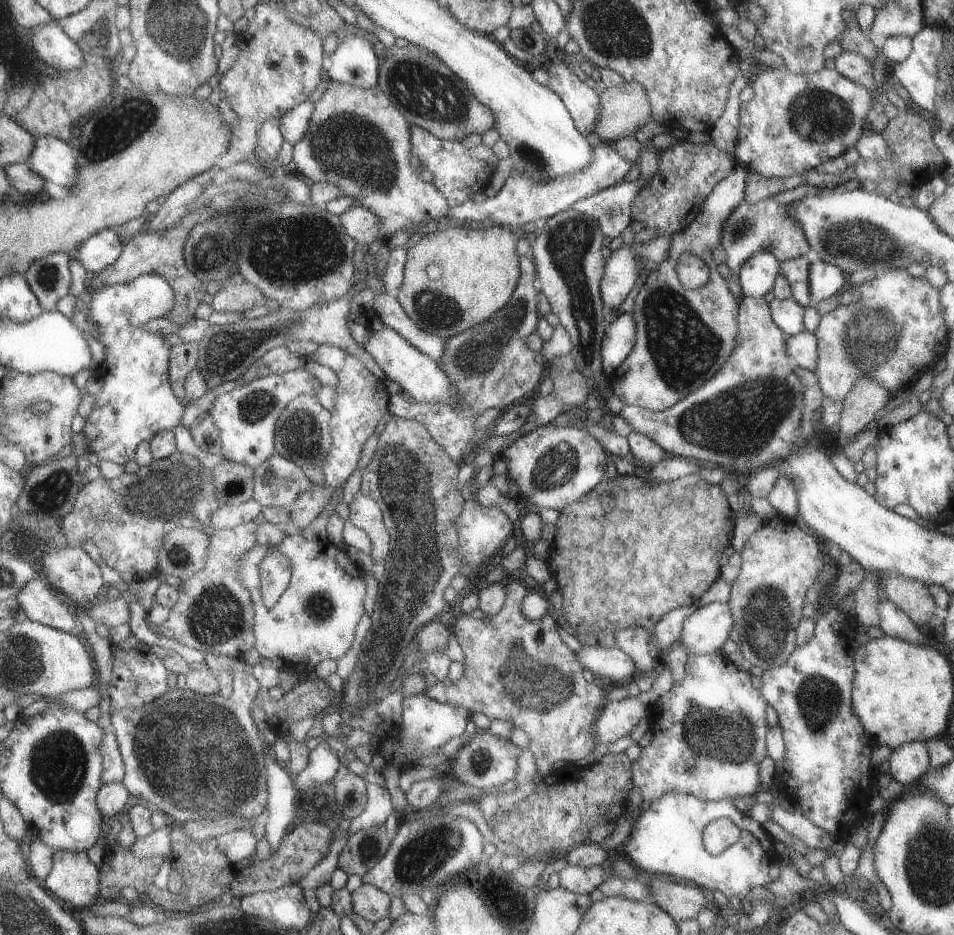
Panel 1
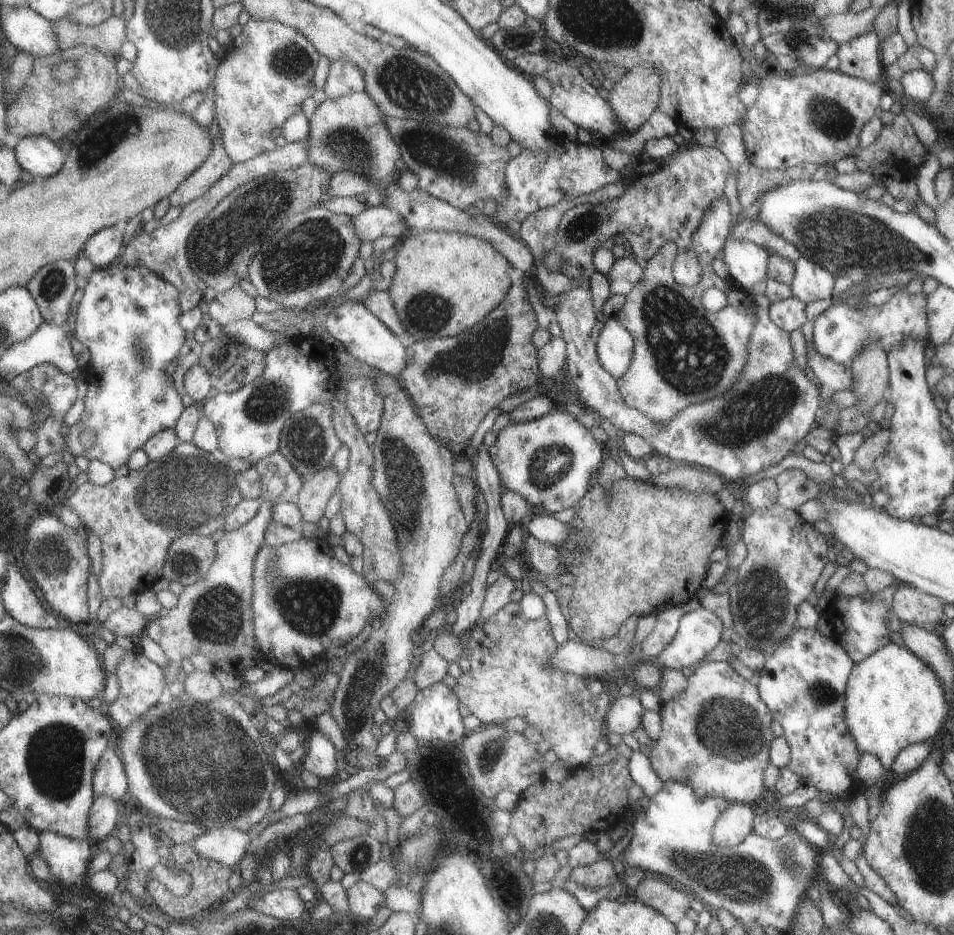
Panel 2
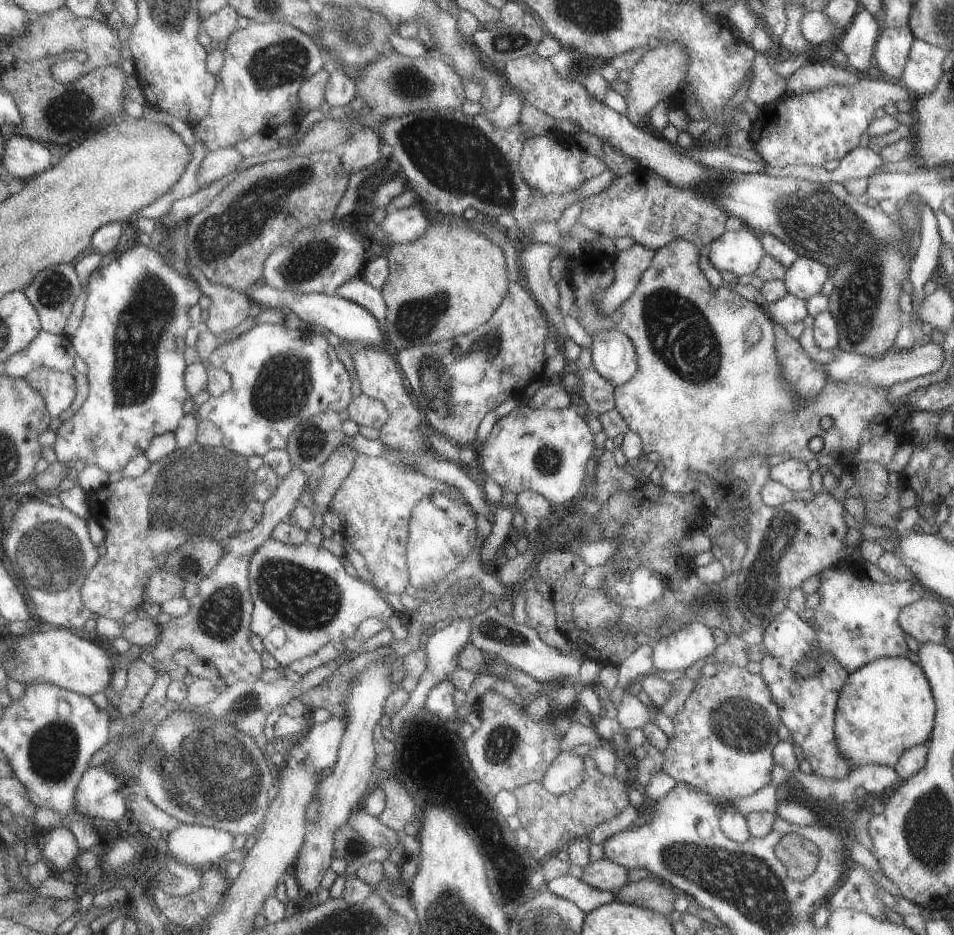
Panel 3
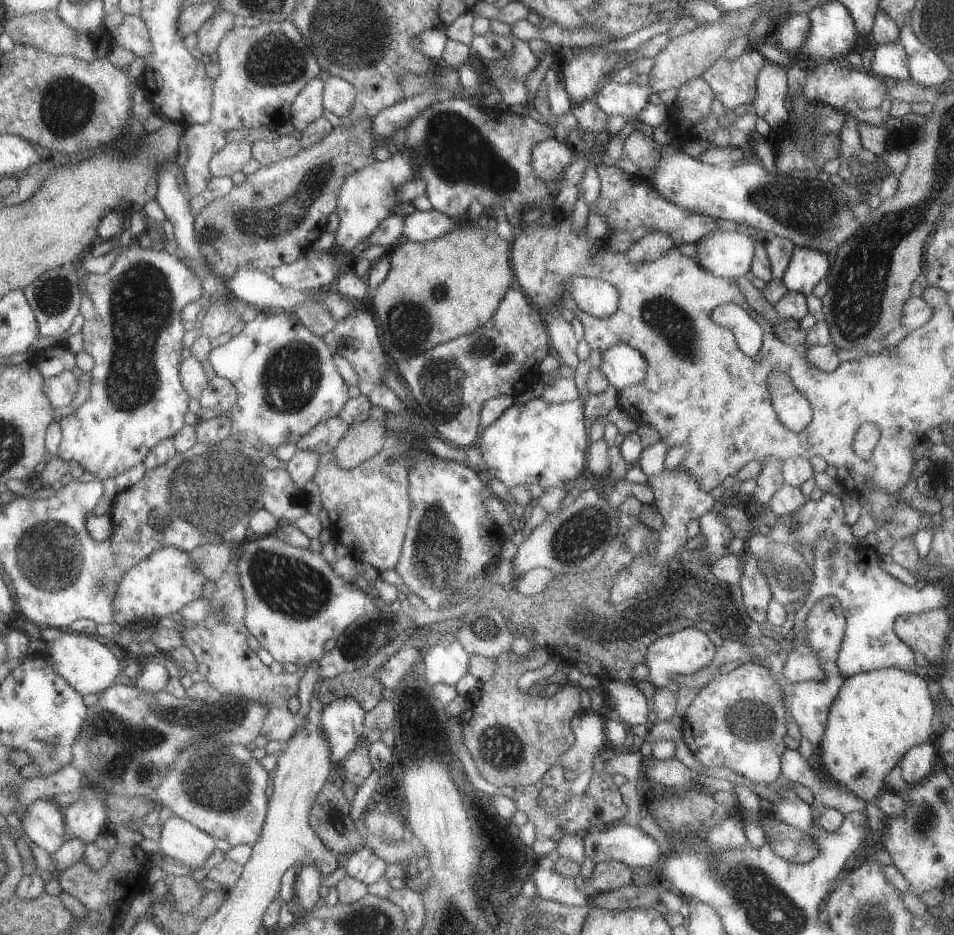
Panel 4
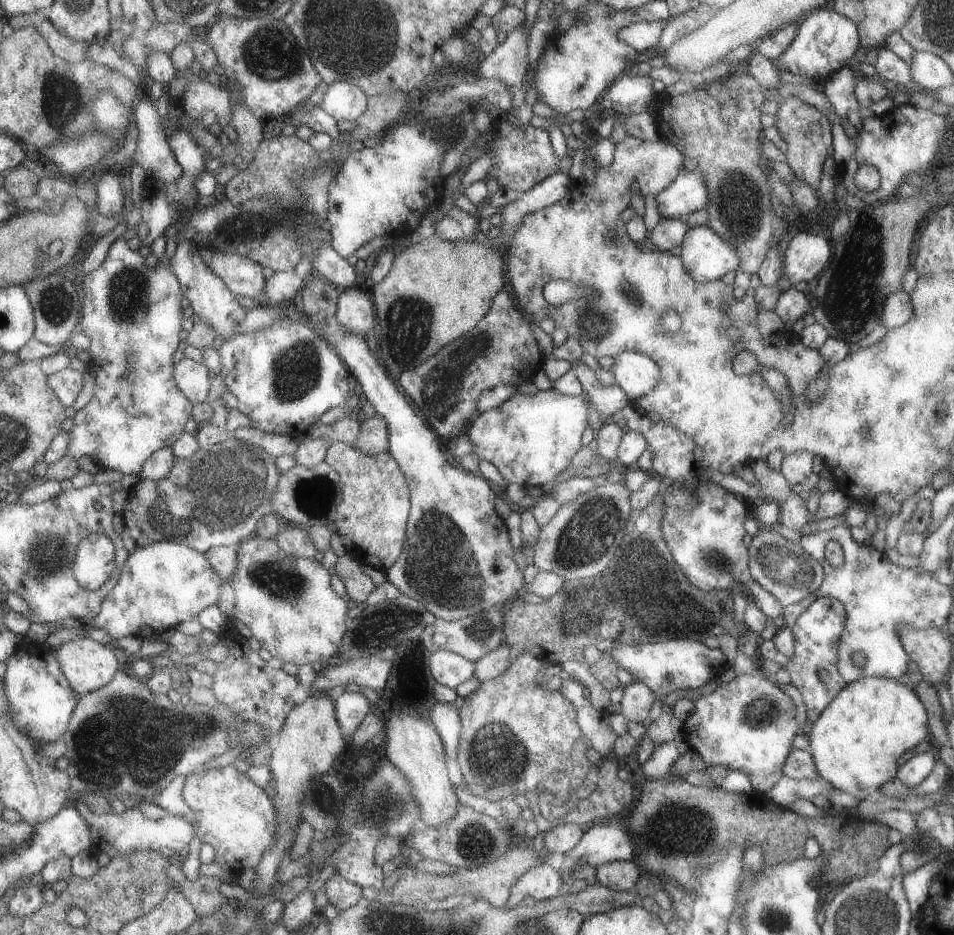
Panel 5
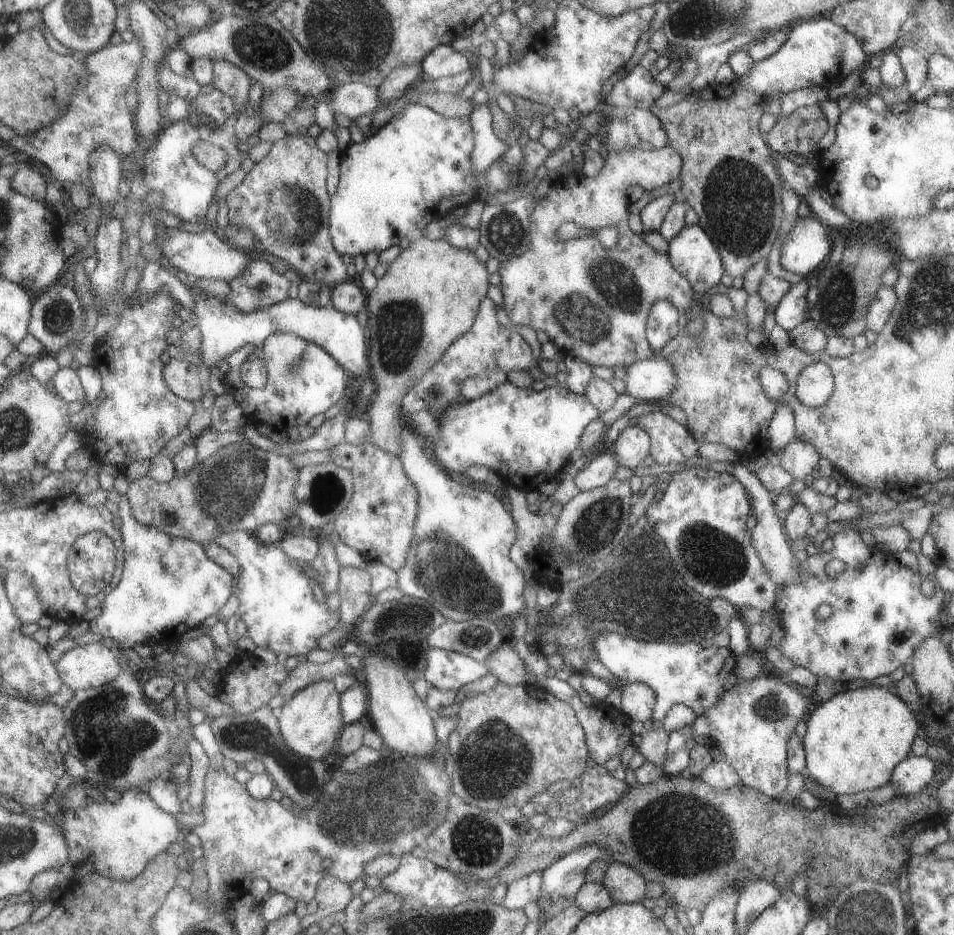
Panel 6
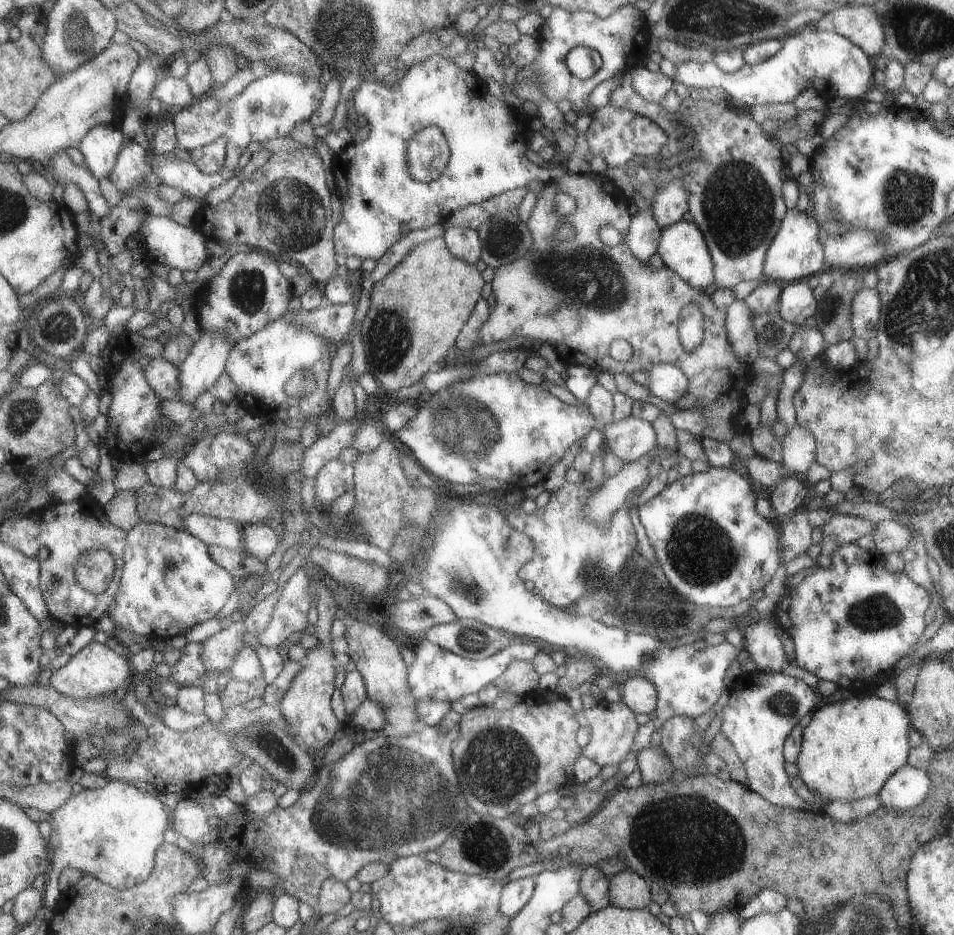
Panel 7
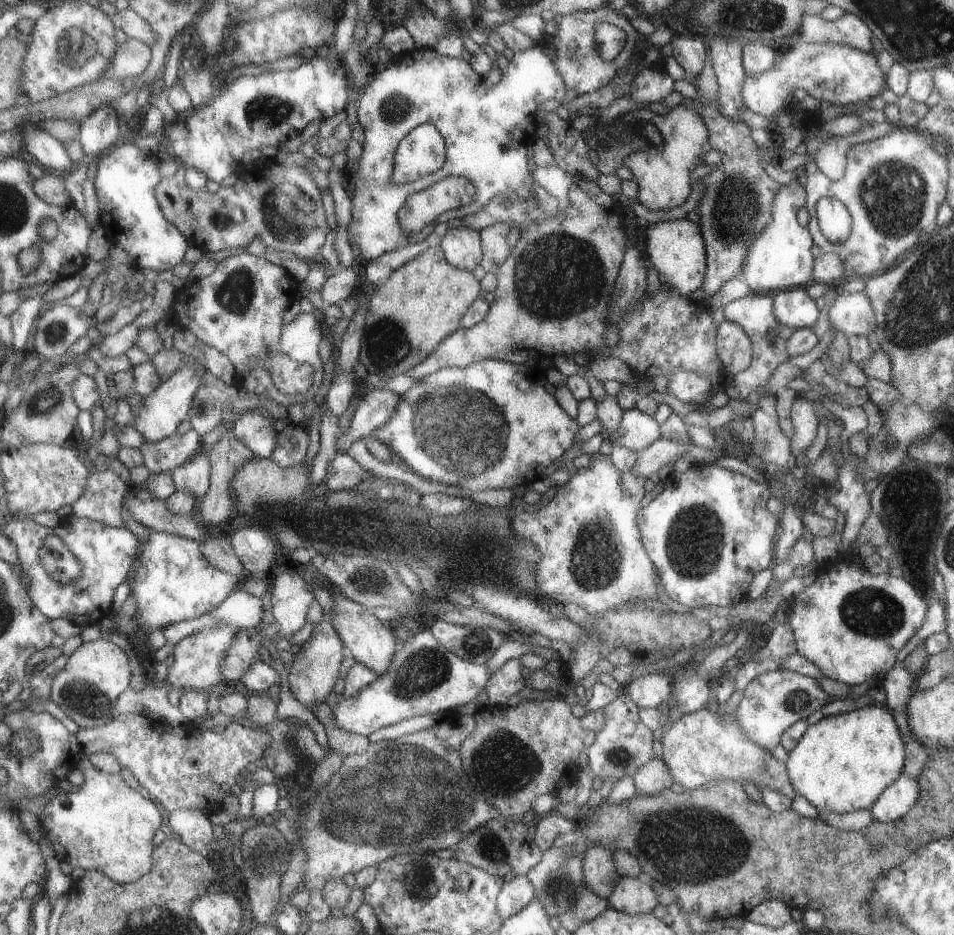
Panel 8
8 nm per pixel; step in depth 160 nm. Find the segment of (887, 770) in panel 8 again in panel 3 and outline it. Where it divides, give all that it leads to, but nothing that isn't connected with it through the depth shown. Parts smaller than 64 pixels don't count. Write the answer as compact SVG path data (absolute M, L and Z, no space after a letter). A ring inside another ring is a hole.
M880 657L861 669L848 674L845 685L839 690L835 708L833 733L837 750L849 760L851 769L861 764L877 764L893 767L905 750L924 744L929 739L935 720L935 704L931 688L918 664L906 657Z

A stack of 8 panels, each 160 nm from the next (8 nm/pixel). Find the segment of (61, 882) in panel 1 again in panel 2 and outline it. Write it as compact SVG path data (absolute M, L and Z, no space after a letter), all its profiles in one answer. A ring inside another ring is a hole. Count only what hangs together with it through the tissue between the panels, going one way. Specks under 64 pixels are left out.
M53 831L40 832L40 856L49 865L50 873L57 876L65 886L81 886L85 880L85 874L89 876L89 856L91 856L91 846L89 840L71 838Z

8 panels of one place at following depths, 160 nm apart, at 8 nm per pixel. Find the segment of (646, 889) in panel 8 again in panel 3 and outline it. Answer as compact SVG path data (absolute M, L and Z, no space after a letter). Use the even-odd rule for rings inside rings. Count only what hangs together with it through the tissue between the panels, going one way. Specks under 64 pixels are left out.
M605 858L589 862L581 870L579 879L599 891L619 890L627 881L627 870Z

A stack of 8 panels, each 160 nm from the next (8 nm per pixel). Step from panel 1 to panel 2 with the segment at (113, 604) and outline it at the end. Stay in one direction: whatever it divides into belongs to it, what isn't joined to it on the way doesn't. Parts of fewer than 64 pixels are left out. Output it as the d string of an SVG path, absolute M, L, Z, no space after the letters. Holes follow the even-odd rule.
M121 607L107 616L103 627L113 635L131 637L137 640L145 633L150 617L144 616L135 608Z

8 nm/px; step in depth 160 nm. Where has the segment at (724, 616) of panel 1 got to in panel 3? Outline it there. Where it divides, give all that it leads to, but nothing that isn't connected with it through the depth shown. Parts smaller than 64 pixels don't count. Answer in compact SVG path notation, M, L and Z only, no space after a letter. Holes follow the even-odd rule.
M689 622L680 626L677 632L652 643L652 670L671 672L686 670L698 660L708 657L716 649L713 629Z

